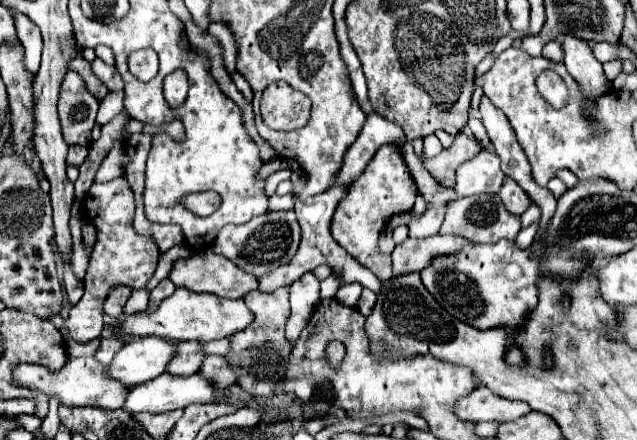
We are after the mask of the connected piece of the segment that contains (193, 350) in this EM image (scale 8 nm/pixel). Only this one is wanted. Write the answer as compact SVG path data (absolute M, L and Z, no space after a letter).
M181 341L177 343L177 355L169 361L169 375L193 375L203 361L201 345L197 341Z

